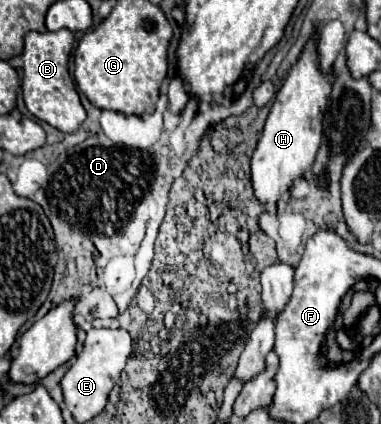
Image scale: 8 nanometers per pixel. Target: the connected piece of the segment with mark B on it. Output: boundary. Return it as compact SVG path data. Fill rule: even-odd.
M69 30L57 32L27 32L23 48L23 100L27 110L61 132L75 132L85 120L85 108L69 74L69 56L73 50L73 34Z

